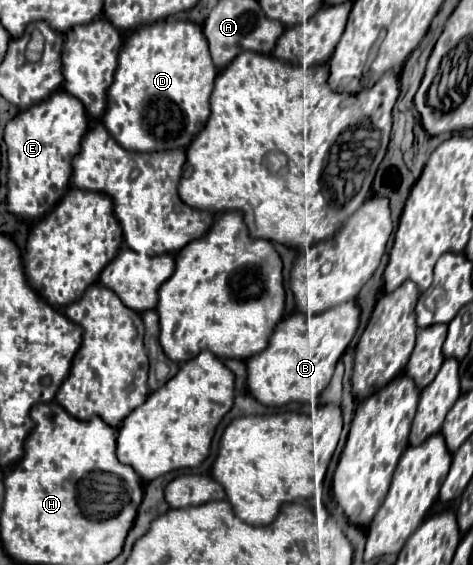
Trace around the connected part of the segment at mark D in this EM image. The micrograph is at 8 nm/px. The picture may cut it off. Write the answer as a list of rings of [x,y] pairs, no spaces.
[[[172,18],[160,20],[156,24],[142,26],[126,40],[120,50],[118,70],[114,84],[108,90],[108,108],[102,116],[104,126],[118,140],[120,146],[134,152],[154,152],[154,150],[174,150],[188,148],[192,138],[206,126],[210,116],[210,94],[216,80],[216,66],[212,64],[210,50],[206,46],[206,36],[202,28],[192,22],[176,22]]]

